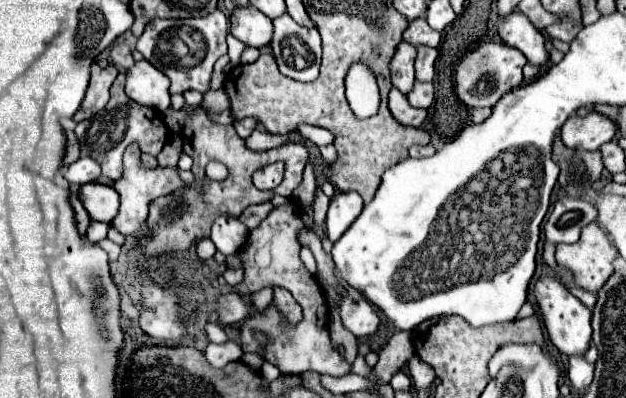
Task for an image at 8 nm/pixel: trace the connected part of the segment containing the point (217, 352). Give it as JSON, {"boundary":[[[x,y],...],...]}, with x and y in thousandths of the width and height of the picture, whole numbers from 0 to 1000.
{"boundary":[[[364,854],[361,864],[332,864],[329,874],[329,899],[332,910],[342,920],[342,925],[358,925],[364,910],[374,910],[374,905],[383,905],[387,899],[387,874],[374,859],[374,854]]]}

